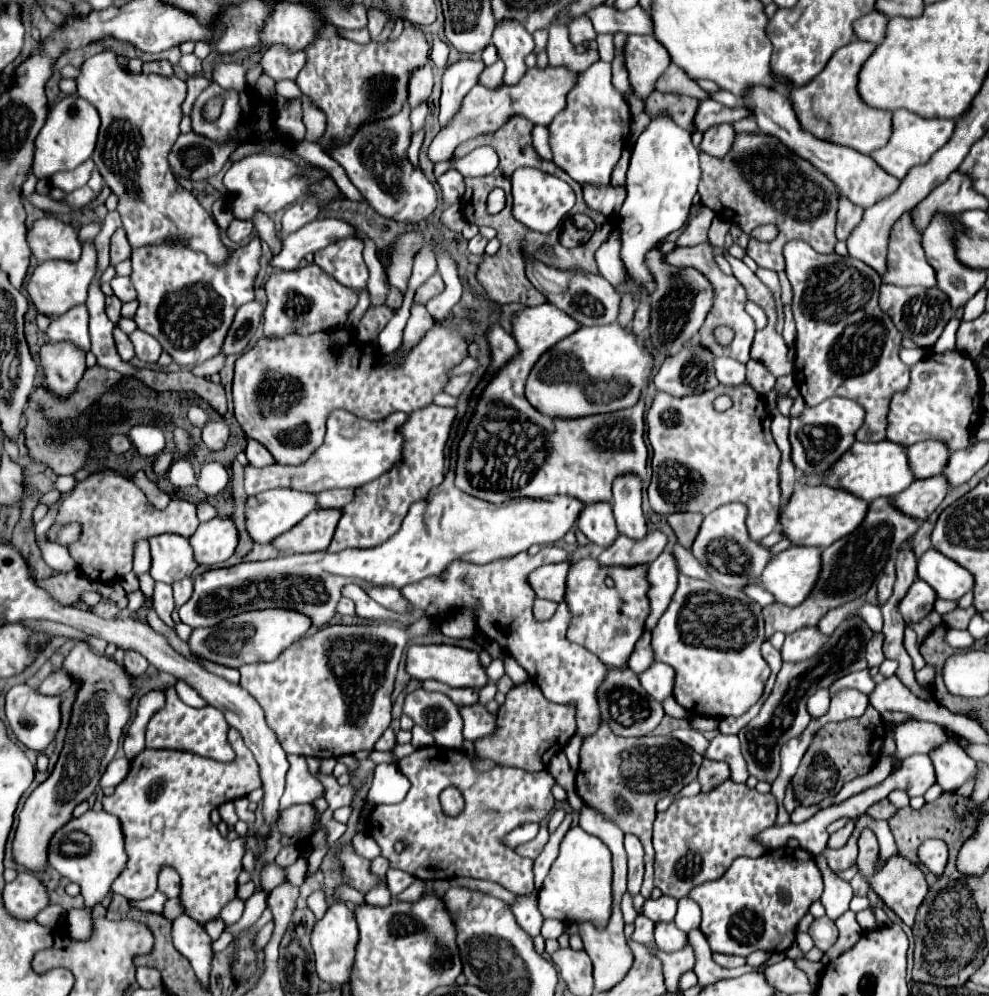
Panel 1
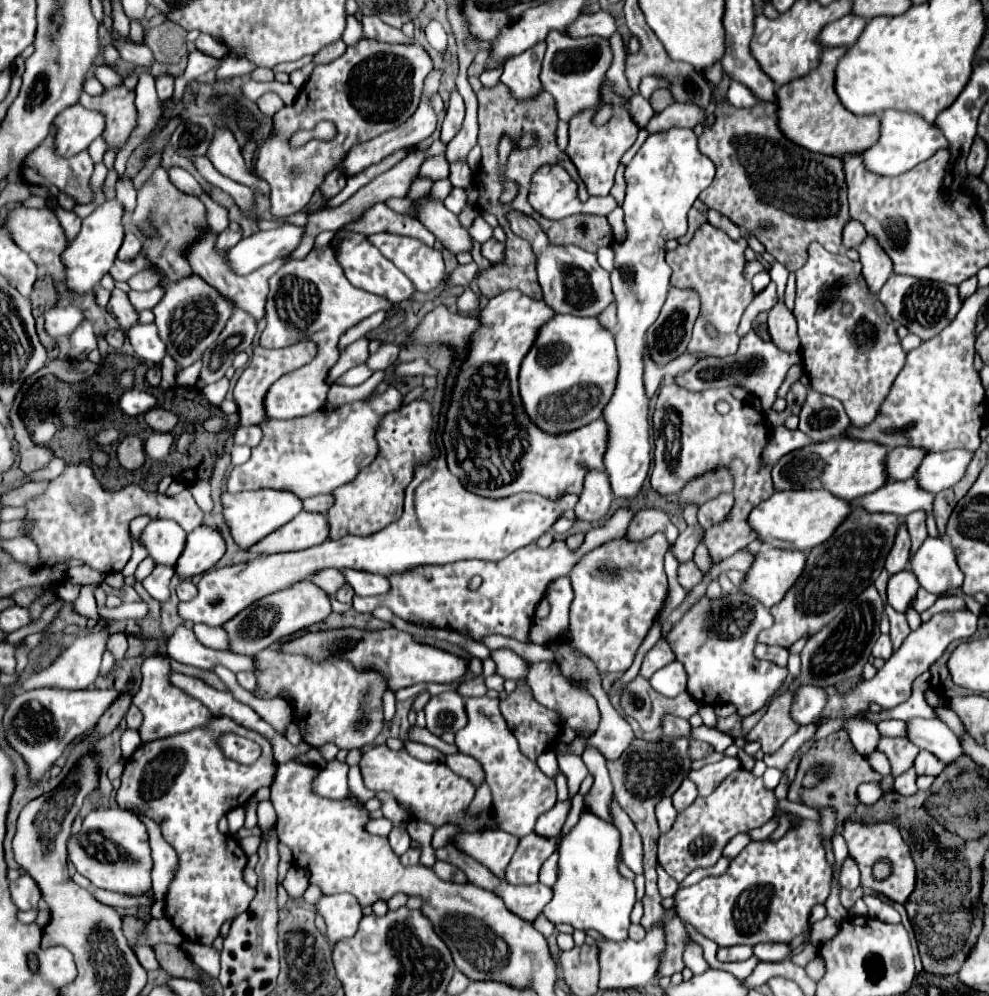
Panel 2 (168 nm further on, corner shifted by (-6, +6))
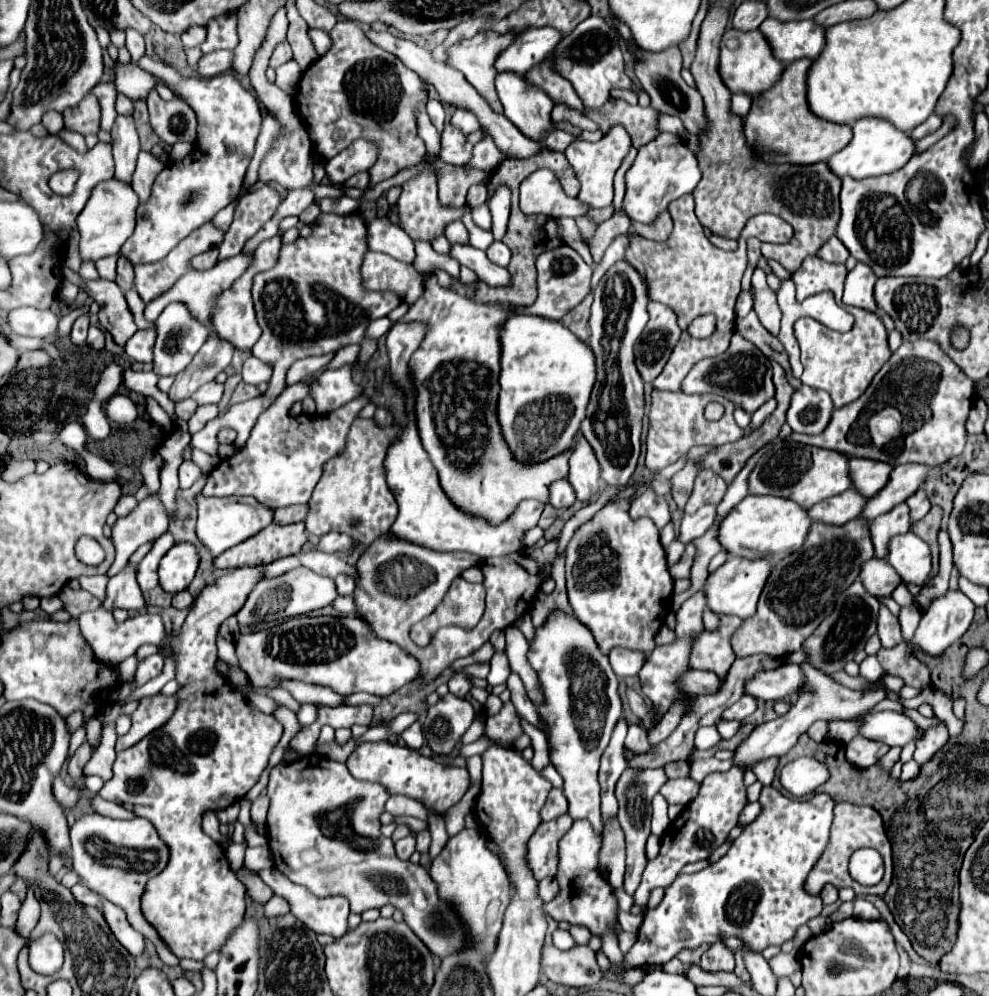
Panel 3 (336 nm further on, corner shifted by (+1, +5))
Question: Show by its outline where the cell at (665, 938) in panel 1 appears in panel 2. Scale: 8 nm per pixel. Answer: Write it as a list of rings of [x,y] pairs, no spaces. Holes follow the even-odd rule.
[[[687,941],[685,943],[685,951],[683,951],[683,963],[687,969],[691,969],[693,973],[701,973],[701,971],[707,971],[709,965],[707,961],[703,959],[703,949],[699,943],[695,941]]]

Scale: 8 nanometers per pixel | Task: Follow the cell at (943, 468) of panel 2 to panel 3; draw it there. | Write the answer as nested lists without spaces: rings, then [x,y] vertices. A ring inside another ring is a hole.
[[[922,464],[896,466],[888,478],[888,484],[882,488],[882,492],[878,492],[876,496],[866,500],[866,504],[860,512],[860,518],[872,522],[880,514],[890,512],[894,506],[904,502],[910,494],[914,494],[914,490],[918,490],[924,484],[928,470],[930,468],[922,466]]]

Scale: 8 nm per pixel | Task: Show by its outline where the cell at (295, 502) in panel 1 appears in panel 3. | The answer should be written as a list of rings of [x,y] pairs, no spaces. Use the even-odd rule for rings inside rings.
[[[202,492],[196,494],[198,506],[198,522],[196,522],[196,536],[208,548],[212,556],[222,554],[224,550],[248,540],[250,536],[258,534],[272,522],[272,514],[268,508],[262,508],[258,500],[246,496],[232,496],[232,498],[206,498]]]

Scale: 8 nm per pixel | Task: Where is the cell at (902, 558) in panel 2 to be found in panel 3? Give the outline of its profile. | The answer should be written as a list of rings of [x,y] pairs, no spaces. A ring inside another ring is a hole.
[[[902,502],[898,508],[878,516],[870,522],[870,538],[874,544],[874,554],[878,558],[886,558],[886,540],[896,536],[898,532],[908,532],[910,528],[910,508]]]

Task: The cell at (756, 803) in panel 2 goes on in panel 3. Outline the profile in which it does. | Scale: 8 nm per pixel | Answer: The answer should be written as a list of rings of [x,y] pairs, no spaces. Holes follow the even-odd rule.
[[[730,768],[728,772],[714,772],[704,778],[698,796],[684,806],[682,814],[666,828],[666,832],[660,838],[660,854],[648,862],[642,882],[638,890],[634,892],[634,904],[646,908],[650,892],[654,888],[668,888],[682,866],[698,860],[706,860],[710,852],[714,852],[718,846],[724,844],[728,832],[736,826],[738,814],[746,806],[746,786],[742,782],[742,770]]]

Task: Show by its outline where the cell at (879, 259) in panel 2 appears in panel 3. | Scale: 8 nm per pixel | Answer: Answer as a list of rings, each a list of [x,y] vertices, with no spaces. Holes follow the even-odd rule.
[[[856,264],[856,268],[846,276],[846,286],[844,286],[844,304],[864,308],[868,312],[876,312],[876,300],[874,300],[874,282],[876,276],[866,268],[866,264]]]

